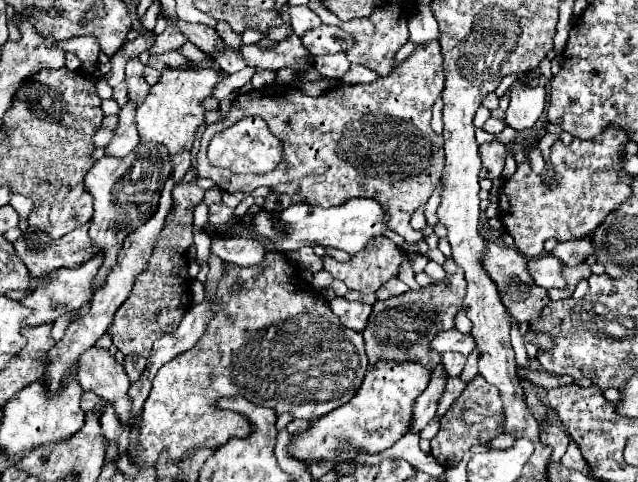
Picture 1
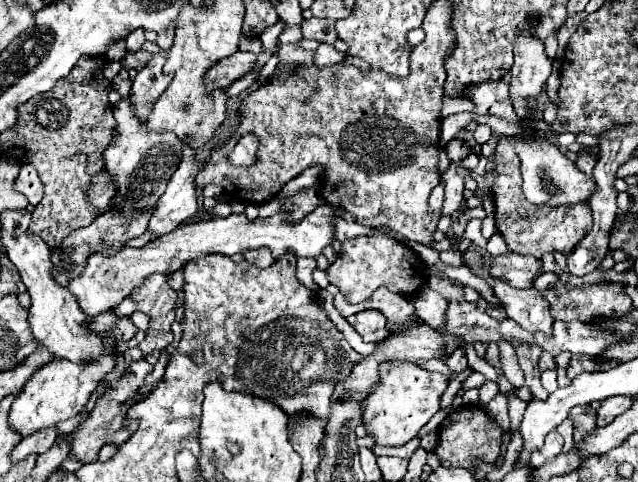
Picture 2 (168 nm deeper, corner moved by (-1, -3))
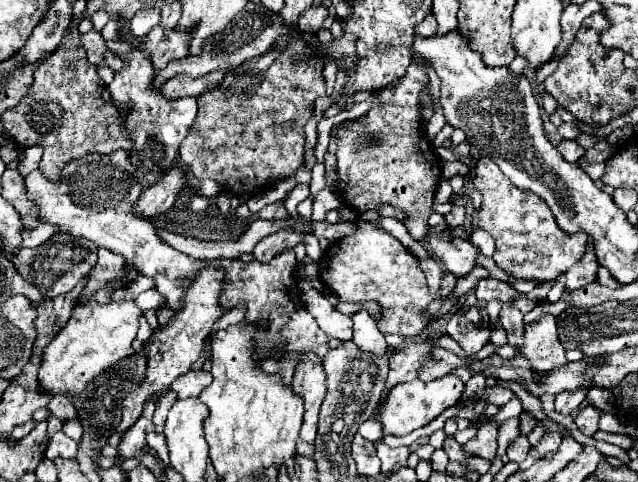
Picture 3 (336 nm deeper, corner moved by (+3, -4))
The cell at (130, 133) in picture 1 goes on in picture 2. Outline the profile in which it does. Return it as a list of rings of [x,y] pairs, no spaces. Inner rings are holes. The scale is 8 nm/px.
[[[153,54],[151,60],[139,70],[139,74],[133,80],[131,102],[135,102],[135,110],[141,118],[149,116],[157,98],[167,90],[167,86],[173,80],[171,74],[163,72],[163,64],[165,64],[165,56]]]

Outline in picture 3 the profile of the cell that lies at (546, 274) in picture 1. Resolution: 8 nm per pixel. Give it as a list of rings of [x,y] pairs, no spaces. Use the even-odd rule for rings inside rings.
[[[433,229],[429,231],[429,243],[425,249],[441,259],[443,267],[453,273],[455,277],[465,277],[477,267],[477,257],[481,253],[479,247],[465,239],[449,239],[443,233],[435,233]]]

